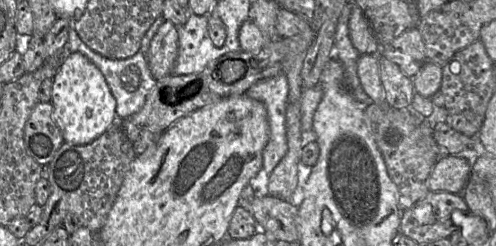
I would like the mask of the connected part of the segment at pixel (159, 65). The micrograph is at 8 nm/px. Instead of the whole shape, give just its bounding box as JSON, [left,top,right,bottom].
[146,20,178,80]

